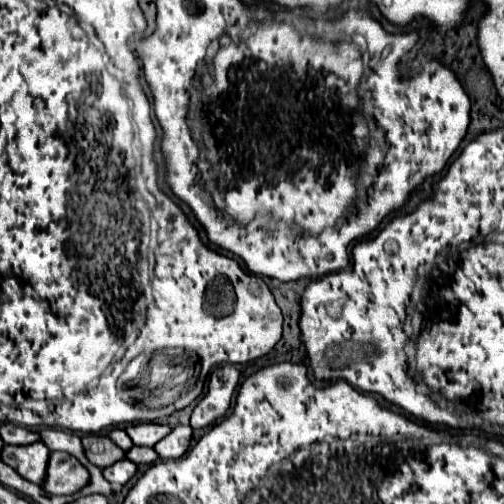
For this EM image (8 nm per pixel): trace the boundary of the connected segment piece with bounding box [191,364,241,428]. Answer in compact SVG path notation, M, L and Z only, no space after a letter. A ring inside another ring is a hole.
M223 364L211 372L207 394L199 400L191 414L191 428L205 428L223 418L240 377L241 372L233 364Z

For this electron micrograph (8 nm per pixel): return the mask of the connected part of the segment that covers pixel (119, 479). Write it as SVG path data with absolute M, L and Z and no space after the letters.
M127 458L103 468L103 478L111 484L125 484L133 474L137 472L137 466L131 464Z

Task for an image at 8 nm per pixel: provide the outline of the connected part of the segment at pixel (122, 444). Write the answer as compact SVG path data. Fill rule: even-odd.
M115 428L115 430L111 430L109 432L109 438L121 448L121 450L125 450L125 448L131 448L133 444L131 444L131 438L125 434L125 430L119 430L119 428Z

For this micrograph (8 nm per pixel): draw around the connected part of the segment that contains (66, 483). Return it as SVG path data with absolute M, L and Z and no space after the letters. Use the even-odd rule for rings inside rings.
M51 452L43 490L47 494L75 494L87 484L87 470L65 452Z

